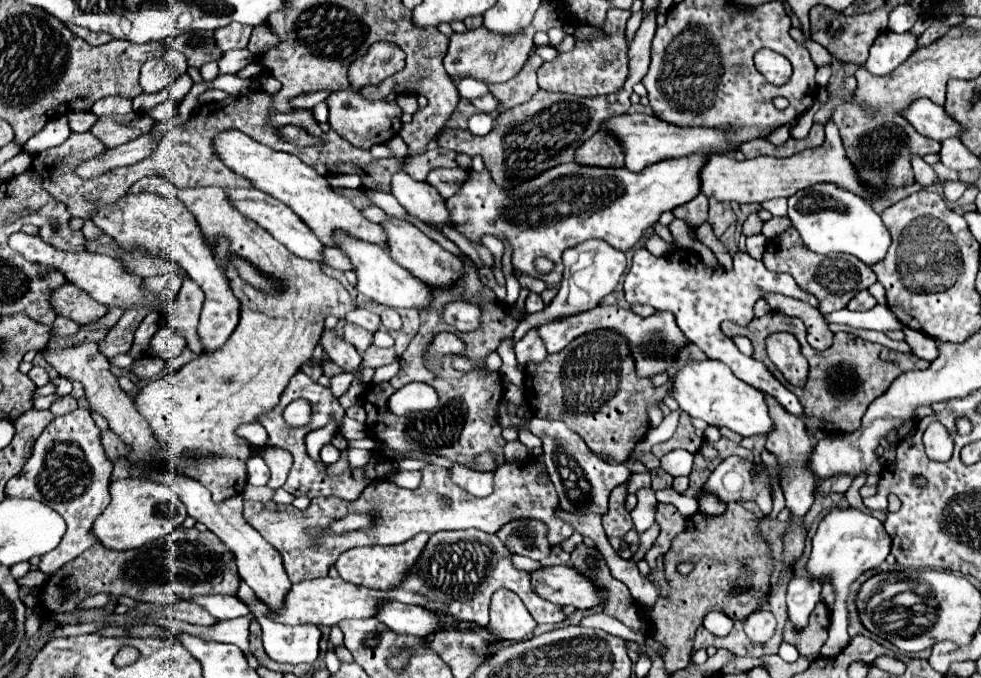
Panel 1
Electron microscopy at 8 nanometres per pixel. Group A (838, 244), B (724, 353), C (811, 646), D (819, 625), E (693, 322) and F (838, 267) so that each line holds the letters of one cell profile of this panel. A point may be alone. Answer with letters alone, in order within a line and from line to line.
A
B E
C D
F

